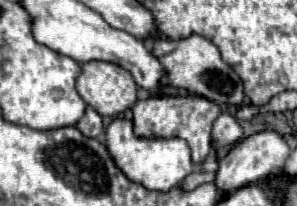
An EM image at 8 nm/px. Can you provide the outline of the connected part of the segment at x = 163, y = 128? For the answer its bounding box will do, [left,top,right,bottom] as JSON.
[133,96,221,164]

